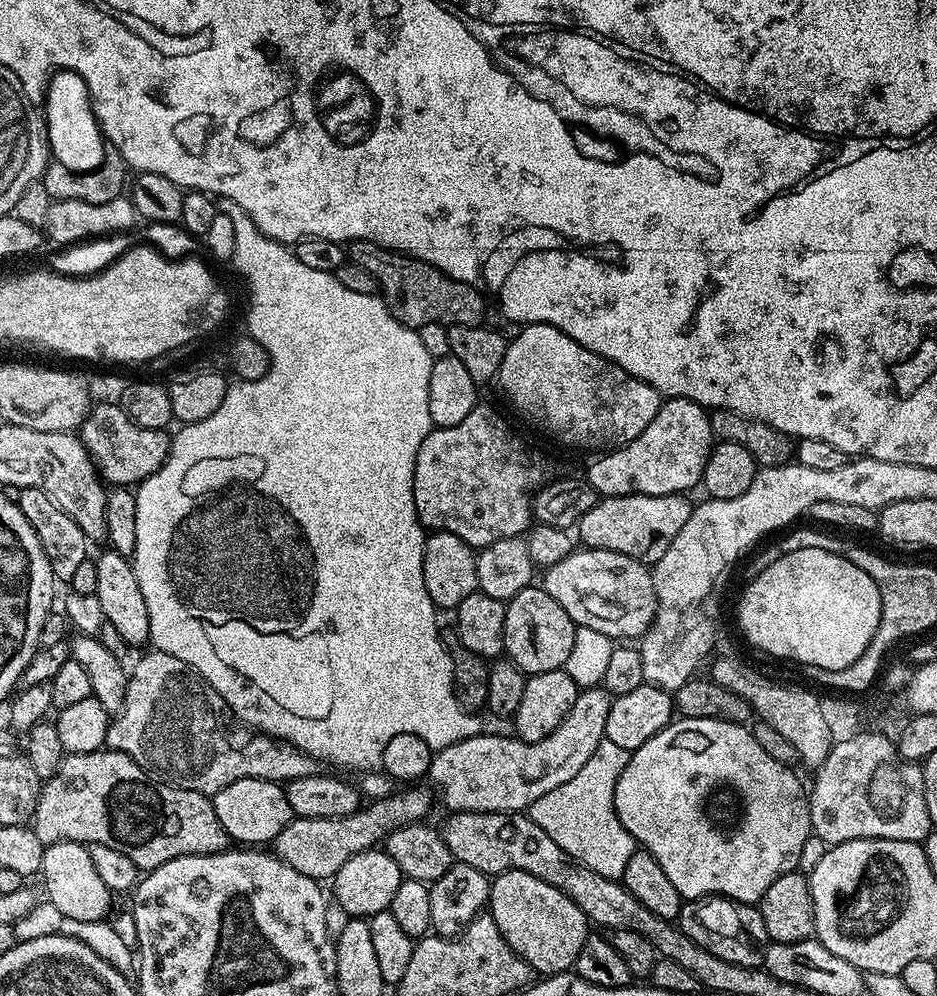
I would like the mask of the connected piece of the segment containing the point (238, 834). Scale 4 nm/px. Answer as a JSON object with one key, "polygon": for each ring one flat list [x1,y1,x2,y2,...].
{"polygon":[[246,778,230,782,230,786,211,797,211,802,229,838,244,846,264,846,267,840,275,841,276,835,294,818,283,787,274,780]]}

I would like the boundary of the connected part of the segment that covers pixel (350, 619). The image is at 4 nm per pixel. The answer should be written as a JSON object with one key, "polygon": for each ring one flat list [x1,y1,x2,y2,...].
{"polygon":[[219,198,216,210,234,222,234,254,230,264,248,283,246,332,269,352,269,370,257,381,233,383,226,398,222,398,222,406,210,418,183,425,181,432,171,437,166,462,135,489,136,541,130,559,146,601,151,647,182,658,188,668,193,668,218,690,229,713,249,724,252,730,290,742,317,762,325,760,336,768,349,768,355,774,379,769,386,742,397,734,418,734,433,750,481,735,480,720,476,717,479,715,458,702,452,686,452,659,438,628,436,632,438,609,424,581,426,529,420,524,414,506,414,462,418,446,422,446,426,434,434,427,428,401,432,356,422,346,417,329,398,322,379,295,358,294,342,286,333,273,313,270,298,262,295,251,262,234,254,226,254,218,238,202]]}

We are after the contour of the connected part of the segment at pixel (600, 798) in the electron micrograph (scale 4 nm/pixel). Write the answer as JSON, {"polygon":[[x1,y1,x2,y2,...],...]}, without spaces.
{"polygon":[[604,739,598,750,594,750,590,762,586,762,570,782,558,786,558,790,550,790,550,794,542,794,530,809,532,821,542,826,570,858,611,880,623,877,630,854,638,851,636,839,622,826,614,810,614,790,622,770,626,770,629,755,622,746,614,746,614,742]]}

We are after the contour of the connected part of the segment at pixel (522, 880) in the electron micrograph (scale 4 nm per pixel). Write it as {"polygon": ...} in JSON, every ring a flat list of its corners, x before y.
{"polygon":[[510,870,502,872,491,881,488,889,487,911,498,922,498,930,502,930,502,938,522,959,530,965,541,977,556,976,560,972,566,972,576,967,578,950,586,942,590,934,590,921,587,916,562,894,562,890,554,890,550,882,542,882,542,878,534,878,534,874,526,874,526,870]]}

